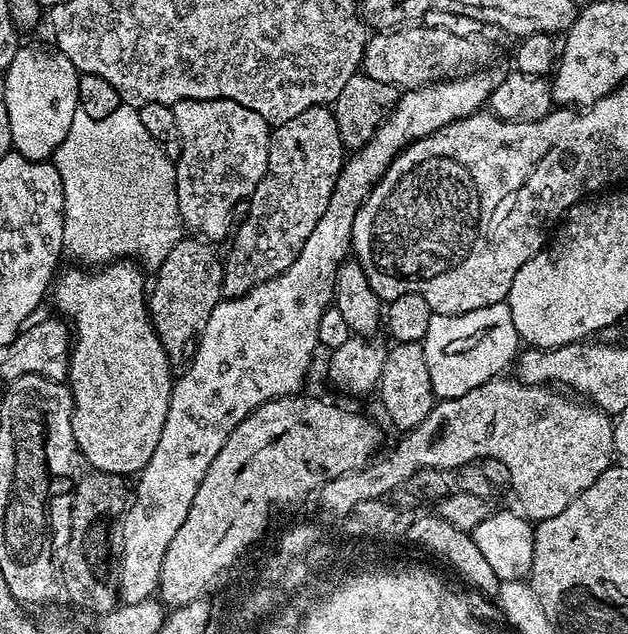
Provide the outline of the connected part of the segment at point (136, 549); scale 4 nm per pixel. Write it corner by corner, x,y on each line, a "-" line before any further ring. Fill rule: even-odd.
476,70
427,84
423,88
404,91
396,99
395,109
376,130
373,138
369,138
369,142
365,142
365,146
358,148
352,155
355,157
352,160
350,157
338,169
335,193
329,198
329,206
325,214
321,214
317,226
313,226
313,234
301,248
301,254
297,254
293,266
289,266
280,276
253,286
244,296
220,299
213,314
209,314
209,322
205,322
205,330
197,338
194,353
182,373
184,376
174,381
169,414
161,430
161,442
157,442
153,458
143,467
143,471
138,473
139,485
136,488
134,485
133,499
128,503
127,511
123,513
117,528
117,592
123,604
136,604
156,595
161,578
161,564
165,562
169,542
173,542
177,530
181,530
181,522
185,522
189,506
193,506
193,494
197,494
201,480
205,478
213,458
217,458
221,446
225,446
229,434
233,434
235,427
255,408
282,396
294,396
302,389
299,387
307,380
307,371
311,368
315,348
320,347
318,326
321,316
333,304
335,275
339,265
349,256
351,227
355,215
359,213
359,208
371,189
407,145
414,140
431,136
461,118
471,116
488,103
494,88
502,82
504,73
487,71

